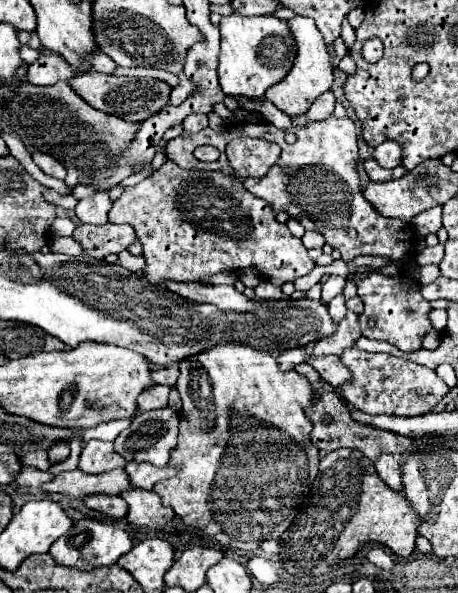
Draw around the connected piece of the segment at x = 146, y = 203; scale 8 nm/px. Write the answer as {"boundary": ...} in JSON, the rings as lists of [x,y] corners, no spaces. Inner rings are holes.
{"boundary":[[[237,137],[227,143],[227,159],[233,169],[233,175],[225,175],[221,171],[187,171],[175,161],[167,159],[159,171],[155,171],[149,179],[141,181],[135,187],[125,187],[123,195],[113,203],[109,211],[111,223],[129,223],[137,231],[137,237],[143,245],[149,245],[149,253],[143,253],[147,259],[145,277],[149,281],[197,281],[199,277],[213,275],[219,271],[237,271],[241,267],[255,267],[267,281],[273,285],[283,285],[285,281],[295,281],[301,275],[307,275],[315,263],[307,255],[301,239],[293,237],[283,223],[275,221],[273,209],[255,199],[245,187],[243,179],[247,177],[263,177],[279,159],[281,147],[277,143],[269,143],[265,139],[251,139],[251,137]]]}

